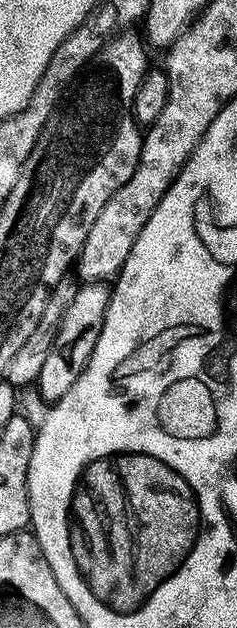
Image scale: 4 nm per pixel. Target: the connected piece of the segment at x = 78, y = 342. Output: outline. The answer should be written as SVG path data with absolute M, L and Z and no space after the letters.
M86 282L77 289L70 305L65 307L61 316L58 332L51 342L44 366L41 367L36 381L38 392L47 402L64 398L68 390L72 390L72 382L80 378L88 358L92 358L92 350L100 338L102 323L106 317L106 308L110 305L111 289L102 282Z

